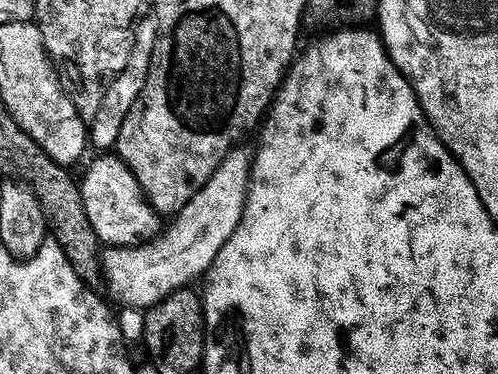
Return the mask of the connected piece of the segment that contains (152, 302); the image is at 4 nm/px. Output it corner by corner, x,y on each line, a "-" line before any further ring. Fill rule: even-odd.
231,164
218,170
206,186
178,212
168,228
153,241
134,248
103,248
101,263
110,293
130,309
149,311
165,297
193,286
193,281
205,278
214,265
216,255
232,239
246,206
248,188
247,166

